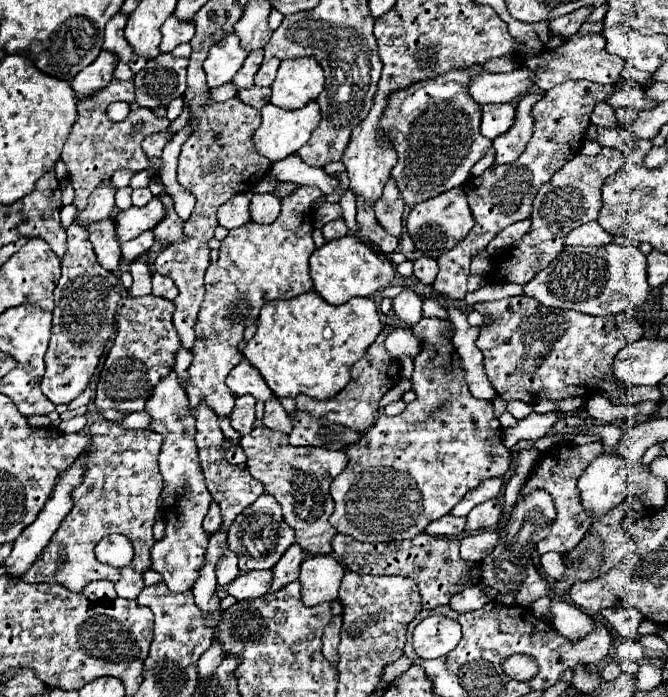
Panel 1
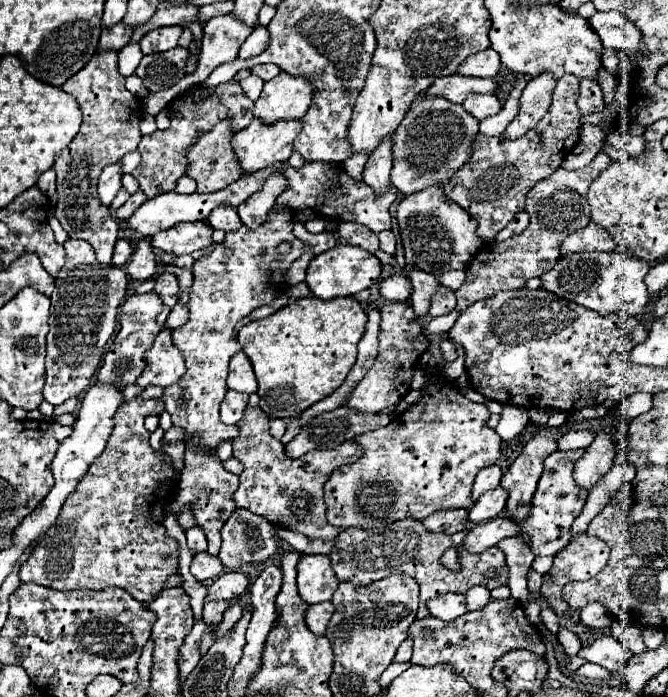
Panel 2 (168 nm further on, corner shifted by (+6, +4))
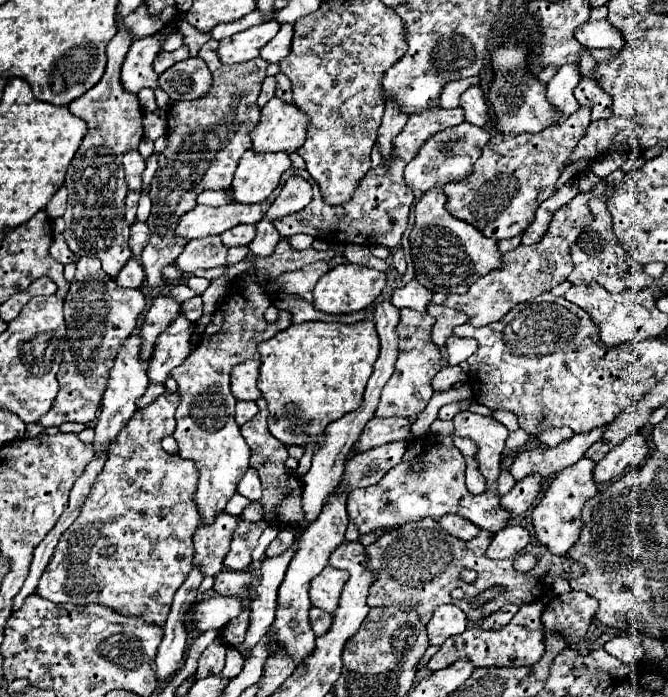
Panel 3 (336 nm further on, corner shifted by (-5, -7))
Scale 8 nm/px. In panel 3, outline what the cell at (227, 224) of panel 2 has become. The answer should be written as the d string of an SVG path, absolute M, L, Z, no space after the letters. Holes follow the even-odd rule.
M243 225L243 227L231 227L221 235L221 241L225 247L239 247L249 245L255 239L255 225Z

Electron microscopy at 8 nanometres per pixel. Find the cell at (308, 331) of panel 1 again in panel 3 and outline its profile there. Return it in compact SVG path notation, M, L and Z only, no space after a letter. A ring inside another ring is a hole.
M309 321L291 325L269 341L259 343L259 391L267 401L271 435L287 447L305 447L323 435L331 421L355 411L363 401L363 391L377 353L379 339L373 321L351 325Z

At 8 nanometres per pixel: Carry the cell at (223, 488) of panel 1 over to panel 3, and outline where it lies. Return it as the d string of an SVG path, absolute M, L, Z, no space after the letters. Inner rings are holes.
M221 513L215 517L213 525L199 525L193 543L195 543L195 555L193 565L201 569L205 577L215 577L223 567L223 557L229 551L231 535L235 529L235 523L239 517L231 517L227 513Z

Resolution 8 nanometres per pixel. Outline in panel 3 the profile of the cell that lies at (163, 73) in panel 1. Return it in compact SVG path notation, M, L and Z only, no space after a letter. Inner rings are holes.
M189 57L187 61L179 61L177 65L169 67L165 73L159 75L159 87L171 97L171 101L193 101L193 99L201 99L203 95L207 95L207 91L211 89L213 77L211 71L207 69L205 61L199 57Z

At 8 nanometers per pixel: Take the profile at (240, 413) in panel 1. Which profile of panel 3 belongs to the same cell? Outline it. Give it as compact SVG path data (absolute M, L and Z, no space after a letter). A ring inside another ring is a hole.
M237 401L237 413L235 419L239 425L243 425L245 421L249 421L251 417L255 417L259 413L259 407L253 401Z

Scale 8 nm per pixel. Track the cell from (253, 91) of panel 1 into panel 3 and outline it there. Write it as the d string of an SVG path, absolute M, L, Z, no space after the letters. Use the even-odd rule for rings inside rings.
M265 77L263 87L261 87L261 95L259 95L259 107L263 107L273 95L275 95L275 77Z

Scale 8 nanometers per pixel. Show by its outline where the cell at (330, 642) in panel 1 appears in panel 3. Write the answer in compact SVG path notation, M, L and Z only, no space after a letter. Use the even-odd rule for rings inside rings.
M313 607L309 611L309 621L311 621L313 633L319 637L319 635L325 635L325 631L329 631L329 627L333 623L333 615L327 613L327 611L321 611L321 609Z

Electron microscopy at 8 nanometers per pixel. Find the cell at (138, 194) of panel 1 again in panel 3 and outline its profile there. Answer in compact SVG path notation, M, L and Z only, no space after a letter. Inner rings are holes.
M133 223L131 225L131 239L129 239L129 249L131 249L131 253L137 257L141 251L143 251L143 247L149 243L149 235L151 235L151 231L149 231L149 227L145 225L145 223Z

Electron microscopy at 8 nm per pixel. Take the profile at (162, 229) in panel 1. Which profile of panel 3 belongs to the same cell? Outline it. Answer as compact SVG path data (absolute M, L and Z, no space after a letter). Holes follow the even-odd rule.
M219 235L191 239L175 263L185 273L193 273L199 267L203 269L227 267L227 247L223 247Z

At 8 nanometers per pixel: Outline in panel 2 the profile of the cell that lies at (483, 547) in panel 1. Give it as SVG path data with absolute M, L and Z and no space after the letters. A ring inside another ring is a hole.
M494 518L484 524L474 526L468 530L468 536L462 542L462 548L466 552L484 552L492 546L496 546L506 536L516 536L518 526L508 518Z

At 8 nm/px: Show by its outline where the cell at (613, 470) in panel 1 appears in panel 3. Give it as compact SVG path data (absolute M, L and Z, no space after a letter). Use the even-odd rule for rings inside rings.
M641 433L629 435L625 441L621 441L617 447L605 455L593 471L593 477L597 483L611 481L619 477L627 467L634 468L640 466L649 453L649 445Z

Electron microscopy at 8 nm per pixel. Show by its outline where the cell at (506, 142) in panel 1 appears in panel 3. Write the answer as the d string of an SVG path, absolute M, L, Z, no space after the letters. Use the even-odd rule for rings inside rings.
M567 63L547 83L547 99L563 113L561 119L567 119L567 115L579 109L579 103L573 95L573 89L577 87L579 81L581 81L579 67L575 63Z

